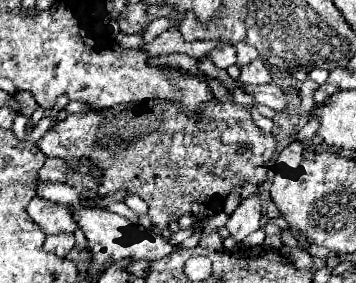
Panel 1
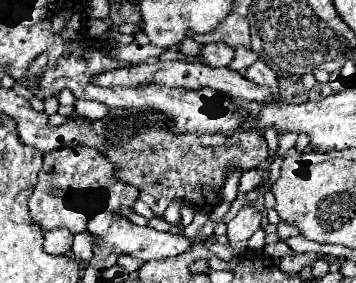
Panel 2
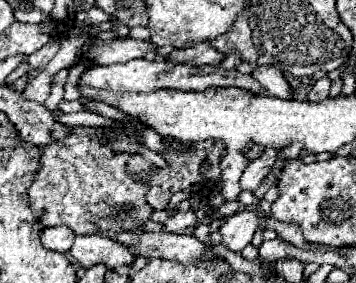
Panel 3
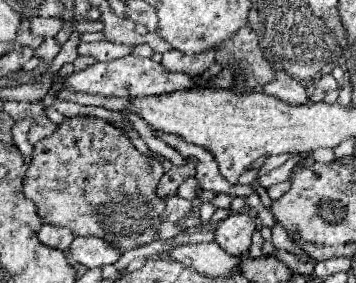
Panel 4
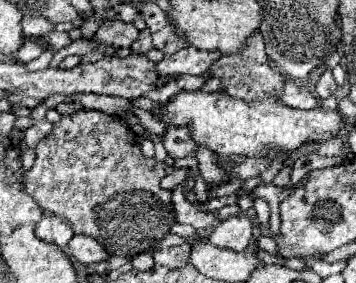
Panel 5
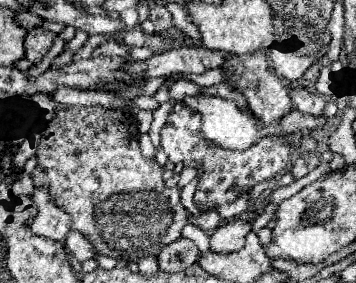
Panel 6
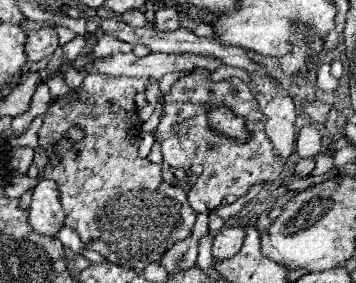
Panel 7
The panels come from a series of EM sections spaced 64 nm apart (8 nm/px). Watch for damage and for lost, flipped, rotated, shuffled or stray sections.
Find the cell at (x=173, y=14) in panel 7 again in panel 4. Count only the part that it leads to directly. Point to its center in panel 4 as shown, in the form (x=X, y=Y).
(x=140, y=12)

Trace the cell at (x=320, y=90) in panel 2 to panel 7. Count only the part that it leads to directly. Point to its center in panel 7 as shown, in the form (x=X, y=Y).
(x=325, y=81)

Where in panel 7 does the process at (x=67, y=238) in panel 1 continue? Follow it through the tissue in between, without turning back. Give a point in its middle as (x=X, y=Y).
(x=46, y=215)

